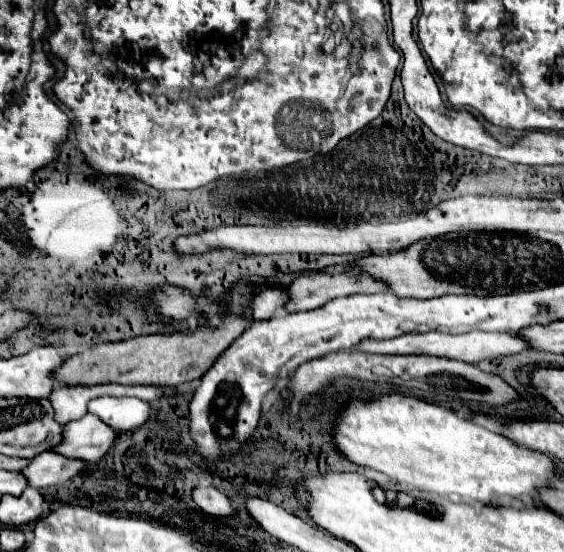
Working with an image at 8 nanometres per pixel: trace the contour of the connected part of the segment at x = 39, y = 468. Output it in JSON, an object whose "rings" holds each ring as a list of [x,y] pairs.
{"rings":[[[44,451],[44,453],[36,455],[28,463],[28,467],[24,467],[22,475],[28,481],[28,487],[46,489],[46,487],[54,487],[54,485],[68,481],[70,477],[74,477],[84,467],[86,467],[84,461],[68,459],[68,457],[56,455],[52,451]]]}

